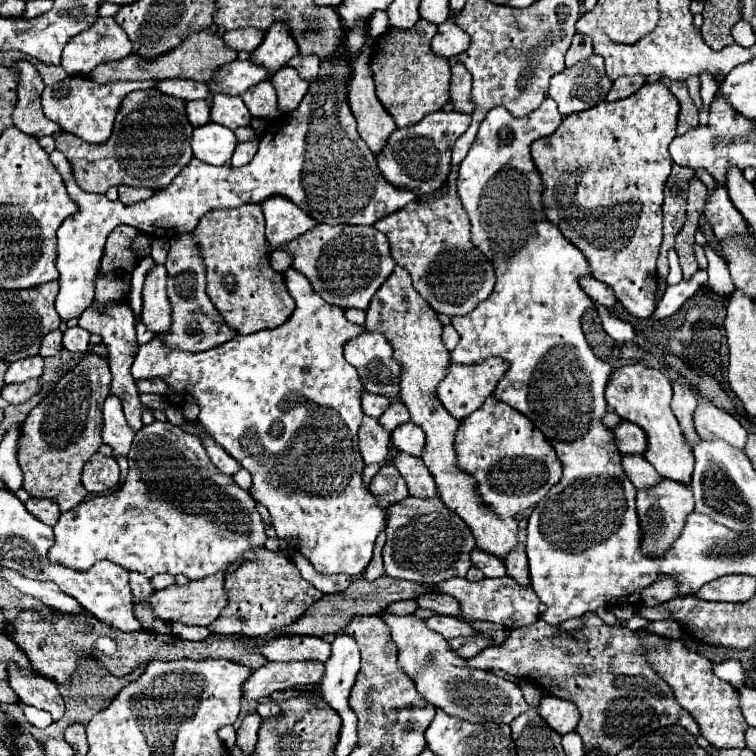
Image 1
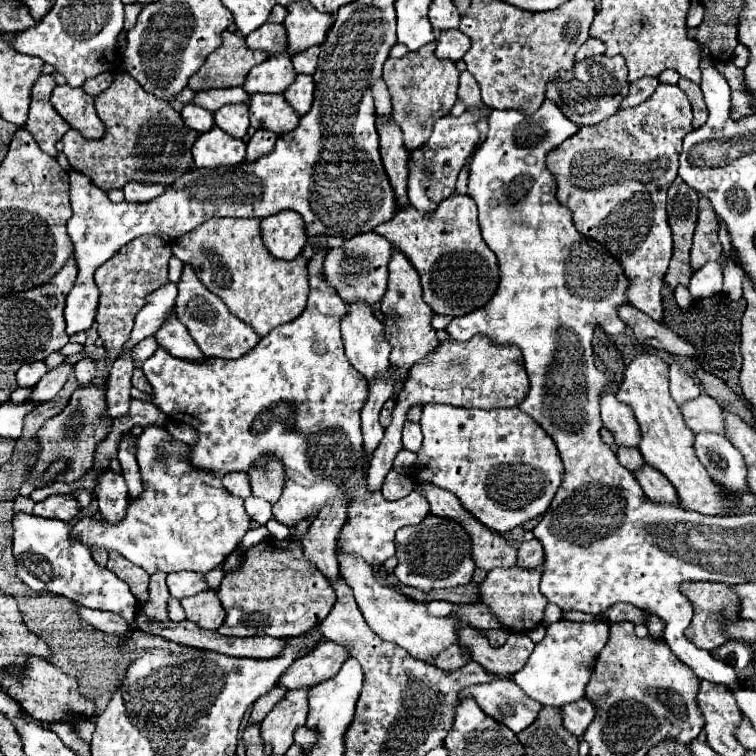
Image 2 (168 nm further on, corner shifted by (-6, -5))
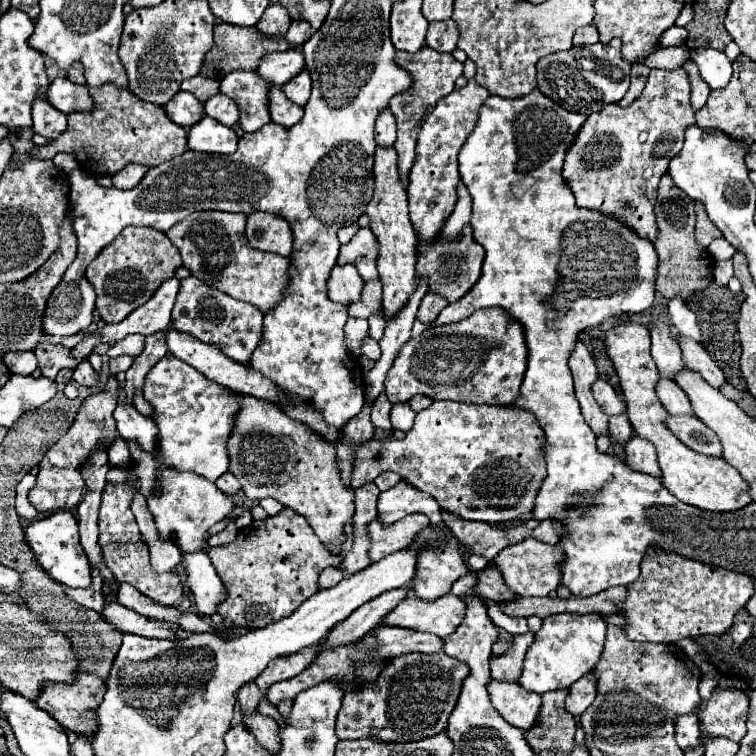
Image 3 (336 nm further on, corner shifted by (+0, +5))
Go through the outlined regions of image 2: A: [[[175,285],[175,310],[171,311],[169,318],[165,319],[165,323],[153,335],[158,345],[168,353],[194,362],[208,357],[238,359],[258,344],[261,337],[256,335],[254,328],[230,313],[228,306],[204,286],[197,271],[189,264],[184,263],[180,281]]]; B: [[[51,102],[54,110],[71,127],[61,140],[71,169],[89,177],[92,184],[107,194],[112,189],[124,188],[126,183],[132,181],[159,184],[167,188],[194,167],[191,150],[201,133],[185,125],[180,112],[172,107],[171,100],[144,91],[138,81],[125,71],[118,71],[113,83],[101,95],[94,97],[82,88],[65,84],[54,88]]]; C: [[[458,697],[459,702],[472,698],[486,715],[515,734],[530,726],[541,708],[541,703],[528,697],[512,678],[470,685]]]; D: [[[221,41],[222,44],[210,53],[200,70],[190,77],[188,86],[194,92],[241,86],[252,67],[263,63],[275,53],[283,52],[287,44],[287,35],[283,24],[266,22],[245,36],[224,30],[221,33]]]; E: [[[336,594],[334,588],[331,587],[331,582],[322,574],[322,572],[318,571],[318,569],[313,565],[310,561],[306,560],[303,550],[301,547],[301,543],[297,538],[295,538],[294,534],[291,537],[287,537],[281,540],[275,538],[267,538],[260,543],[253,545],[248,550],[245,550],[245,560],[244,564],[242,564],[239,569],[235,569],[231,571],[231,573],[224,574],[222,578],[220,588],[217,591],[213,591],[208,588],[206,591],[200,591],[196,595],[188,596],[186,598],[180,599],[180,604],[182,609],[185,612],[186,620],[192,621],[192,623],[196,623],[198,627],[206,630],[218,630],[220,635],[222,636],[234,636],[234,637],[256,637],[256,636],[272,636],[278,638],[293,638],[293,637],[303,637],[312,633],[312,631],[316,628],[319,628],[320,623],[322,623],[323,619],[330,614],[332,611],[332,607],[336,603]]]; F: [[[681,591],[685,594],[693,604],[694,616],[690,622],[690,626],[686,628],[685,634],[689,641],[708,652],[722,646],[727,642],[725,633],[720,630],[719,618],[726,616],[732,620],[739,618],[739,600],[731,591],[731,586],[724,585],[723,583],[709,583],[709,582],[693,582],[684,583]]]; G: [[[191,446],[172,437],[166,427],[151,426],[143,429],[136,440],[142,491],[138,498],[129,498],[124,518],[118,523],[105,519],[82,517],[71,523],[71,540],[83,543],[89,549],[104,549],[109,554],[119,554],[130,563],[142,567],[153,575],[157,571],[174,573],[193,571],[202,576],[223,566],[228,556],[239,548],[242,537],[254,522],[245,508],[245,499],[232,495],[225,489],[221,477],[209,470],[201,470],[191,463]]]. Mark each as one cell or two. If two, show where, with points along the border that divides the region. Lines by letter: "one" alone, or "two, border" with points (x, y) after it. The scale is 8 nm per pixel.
A: two, border (175, 310), (175, 315), (185, 326), (185, 329), (205, 357)
B: two, border (96, 97), (95, 110), (105, 126), (102, 136), (89, 139), (77, 130), (71, 130)
C: one
D: two, border (244, 36), (243, 41), (248, 47), (264, 50), (269, 55)
E: two, border (217, 591), (222, 609), (225, 612), (223, 621), (217, 627), (218, 629)
F: one
G: one

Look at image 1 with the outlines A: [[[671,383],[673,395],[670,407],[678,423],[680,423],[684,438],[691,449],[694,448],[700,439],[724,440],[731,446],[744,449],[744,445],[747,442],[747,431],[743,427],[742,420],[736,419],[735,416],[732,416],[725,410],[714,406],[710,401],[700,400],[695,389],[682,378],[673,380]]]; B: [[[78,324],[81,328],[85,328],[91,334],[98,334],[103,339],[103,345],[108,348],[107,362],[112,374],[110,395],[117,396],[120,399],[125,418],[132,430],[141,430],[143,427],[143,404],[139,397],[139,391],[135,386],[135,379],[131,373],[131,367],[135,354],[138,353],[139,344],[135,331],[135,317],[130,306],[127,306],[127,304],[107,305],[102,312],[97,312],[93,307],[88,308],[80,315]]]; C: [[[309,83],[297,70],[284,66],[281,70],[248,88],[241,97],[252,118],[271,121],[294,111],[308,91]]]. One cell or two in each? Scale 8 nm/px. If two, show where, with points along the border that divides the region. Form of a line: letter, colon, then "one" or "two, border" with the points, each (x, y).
A: two, border (700, 400), (693, 410), (692, 424), (695, 432), (701, 438)
B: one
C: two, border (269, 79), (276, 93), (277, 108), (282, 113)

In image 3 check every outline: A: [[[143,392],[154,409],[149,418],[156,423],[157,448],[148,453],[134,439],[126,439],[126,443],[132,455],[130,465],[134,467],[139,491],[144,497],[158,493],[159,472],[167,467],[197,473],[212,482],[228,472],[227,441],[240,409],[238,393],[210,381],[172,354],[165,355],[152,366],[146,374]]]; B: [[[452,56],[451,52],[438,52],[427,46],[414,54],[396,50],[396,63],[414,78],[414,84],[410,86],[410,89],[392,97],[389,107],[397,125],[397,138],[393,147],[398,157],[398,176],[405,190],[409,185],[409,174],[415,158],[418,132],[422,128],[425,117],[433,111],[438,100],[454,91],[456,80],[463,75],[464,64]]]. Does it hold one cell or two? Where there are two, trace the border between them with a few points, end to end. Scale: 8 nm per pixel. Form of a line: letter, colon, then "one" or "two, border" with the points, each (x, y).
A: one
B: one

